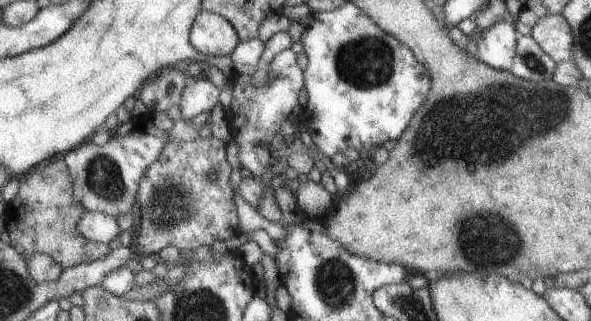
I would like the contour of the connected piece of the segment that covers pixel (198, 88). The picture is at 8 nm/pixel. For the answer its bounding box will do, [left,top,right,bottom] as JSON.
[178,77,219,124]

